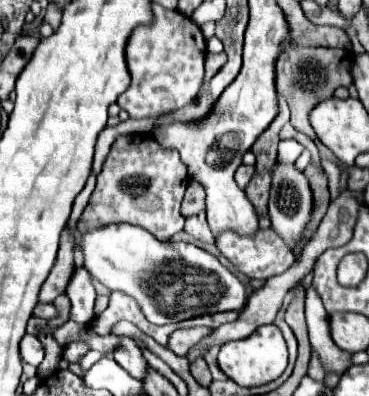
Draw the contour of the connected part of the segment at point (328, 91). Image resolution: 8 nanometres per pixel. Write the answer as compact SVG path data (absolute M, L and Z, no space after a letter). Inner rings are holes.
M326 47L286 49L284 53L280 53L280 57L276 61L276 89L278 89L278 93L282 93L286 97L288 105L290 105L292 127L306 133L308 137L312 137L320 149L320 155L334 161L334 163L336 163L334 155L326 147L322 147L320 141L316 139L316 133L308 121L308 113L314 109L314 105L332 97L338 87L348 87L350 83L352 83L350 57L344 49L326 49Z

